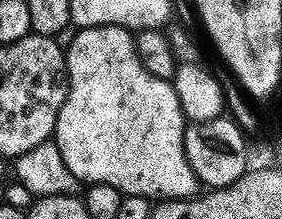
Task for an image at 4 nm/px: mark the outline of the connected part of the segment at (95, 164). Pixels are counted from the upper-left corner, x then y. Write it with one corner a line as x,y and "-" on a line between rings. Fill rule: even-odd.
97,26
91,30
78,30
75,35
66,55
68,89
56,131
56,143
64,164
70,162
69,172
79,183
110,185
131,198
151,199
154,194
189,194
191,198
195,197
200,183
192,167
186,170
188,123
173,85
157,79
144,68
131,31
121,30
119,26

